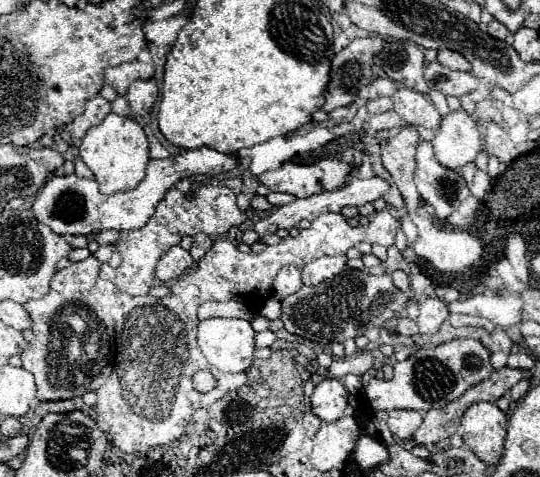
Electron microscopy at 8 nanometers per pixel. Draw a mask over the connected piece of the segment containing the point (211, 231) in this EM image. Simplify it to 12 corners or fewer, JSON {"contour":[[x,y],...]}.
{"contour":[[226,186],[172,188],[146,226],[120,234],[114,284],[146,296],[182,236],[245,221]]}

